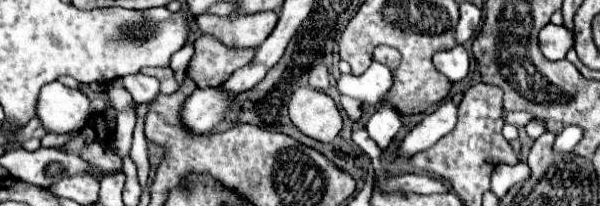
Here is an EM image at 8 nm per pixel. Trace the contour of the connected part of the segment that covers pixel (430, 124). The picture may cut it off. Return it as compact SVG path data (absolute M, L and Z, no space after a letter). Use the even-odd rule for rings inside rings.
M452 99L442 101L434 113L426 115L426 119L416 125L402 141L398 153L402 157L412 157L418 151L426 151L428 147L432 147L440 137L444 137L446 133L450 133L456 125L456 117L458 117L458 103L454 103Z

